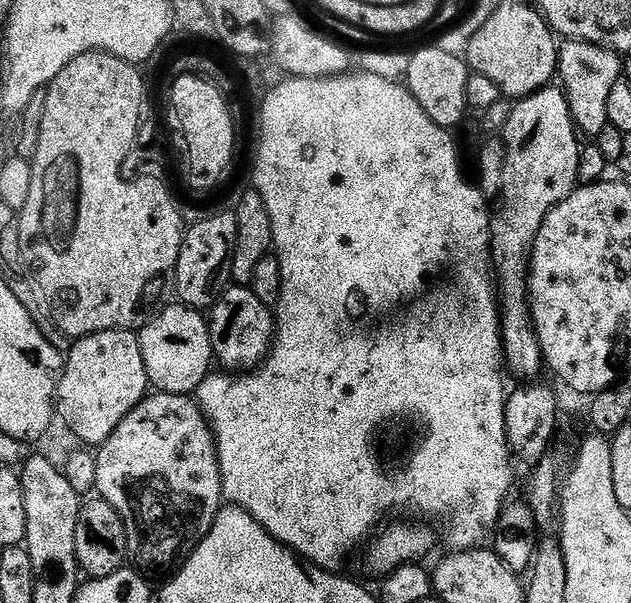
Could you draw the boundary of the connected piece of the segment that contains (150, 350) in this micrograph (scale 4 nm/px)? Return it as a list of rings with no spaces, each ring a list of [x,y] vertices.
[[[187,303],[164,308],[144,329],[139,329],[140,350],[147,379],[156,386],[184,384],[204,364],[204,355],[210,352],[208,320],[195,312]]]

